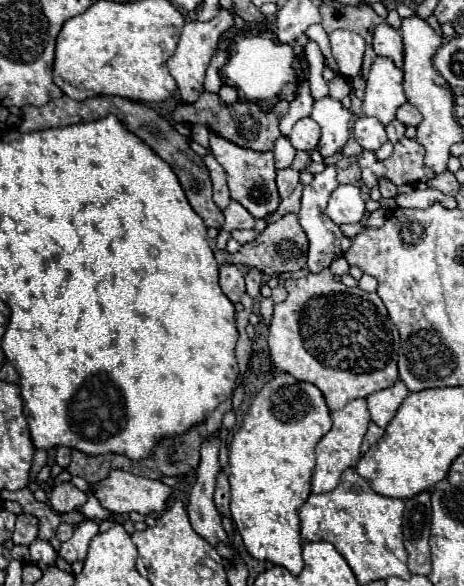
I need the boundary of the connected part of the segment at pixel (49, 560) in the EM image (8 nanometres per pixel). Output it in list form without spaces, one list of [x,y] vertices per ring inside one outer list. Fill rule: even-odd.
[[[34,542],[30,546],[30,556],[32,556],[32,562],[40,570],[46,570],[48,566],[52,566],[56,562],[56,552],[48,542]]]

